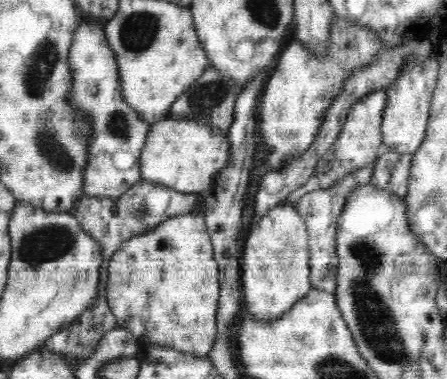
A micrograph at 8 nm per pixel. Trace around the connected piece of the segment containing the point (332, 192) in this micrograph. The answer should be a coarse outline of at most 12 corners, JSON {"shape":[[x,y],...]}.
{"shape":[[374,163],[294,203],[307,227],[310,282],[337,289],[336,233],[349,192]]}

